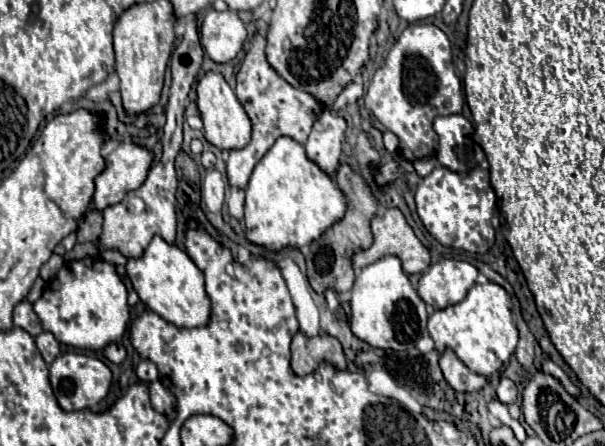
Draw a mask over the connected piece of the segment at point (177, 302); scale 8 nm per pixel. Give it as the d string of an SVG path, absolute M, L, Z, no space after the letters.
M154 236L140 258L128 260L126 272L146 308L162 316L166 322L178 328L194 328L208 324L210 298L204 290L204 274L178 246L170 246L160 236Z

